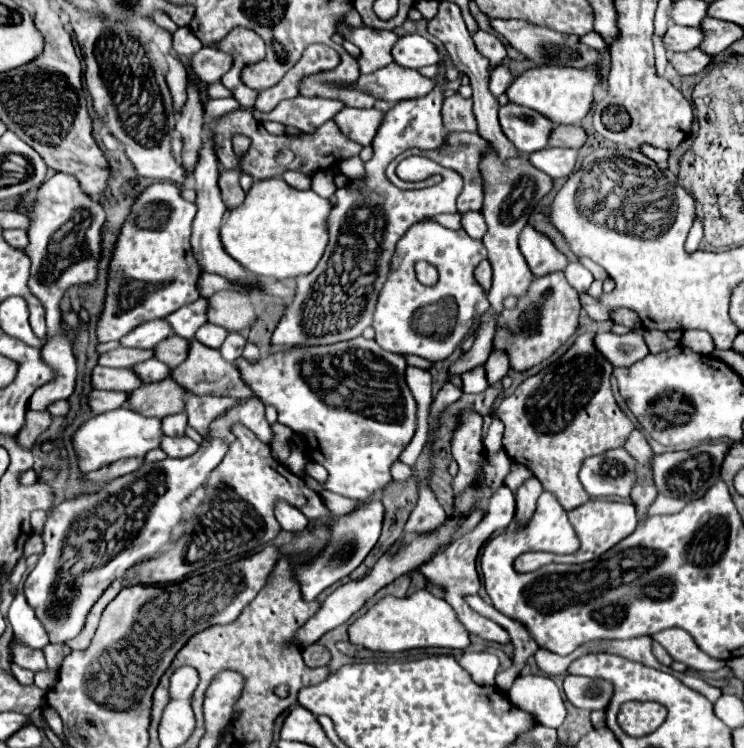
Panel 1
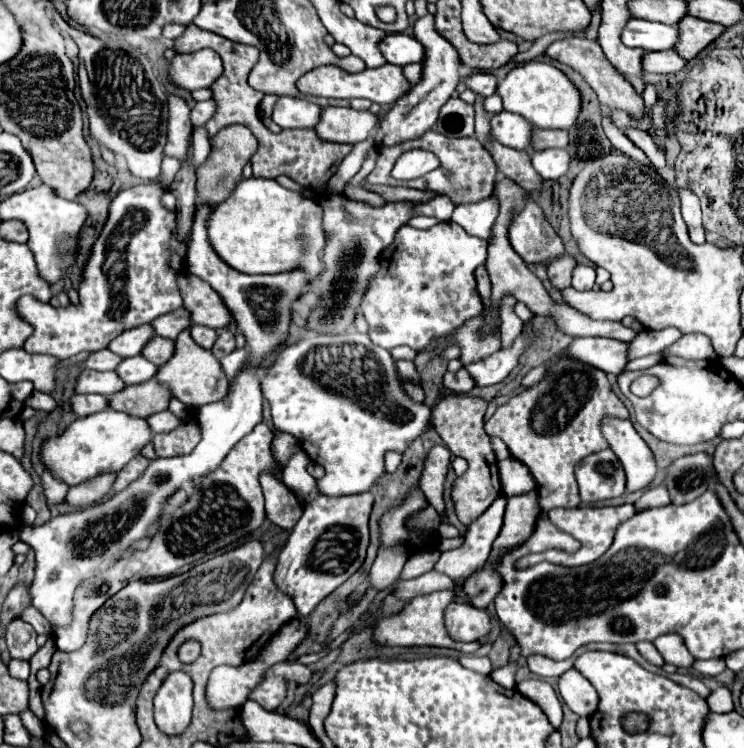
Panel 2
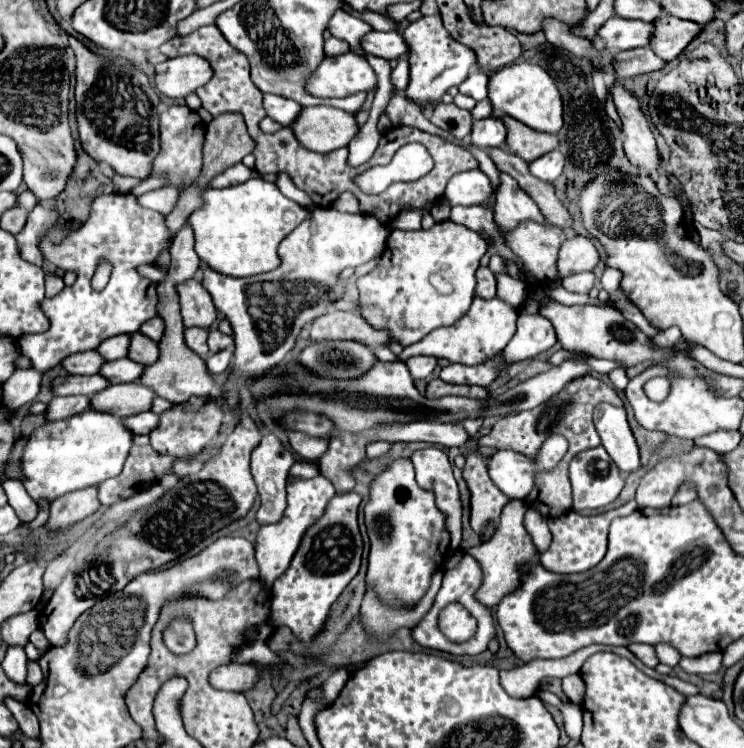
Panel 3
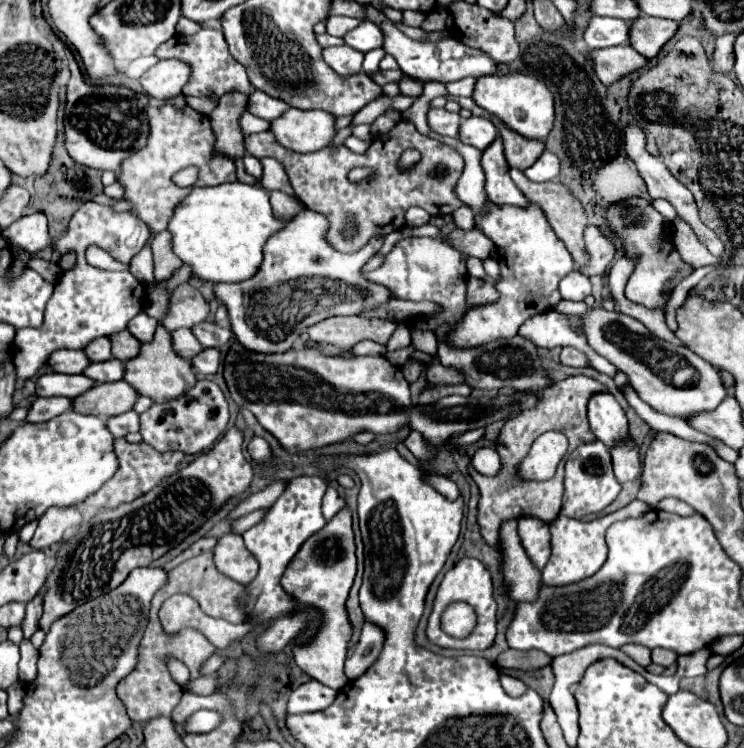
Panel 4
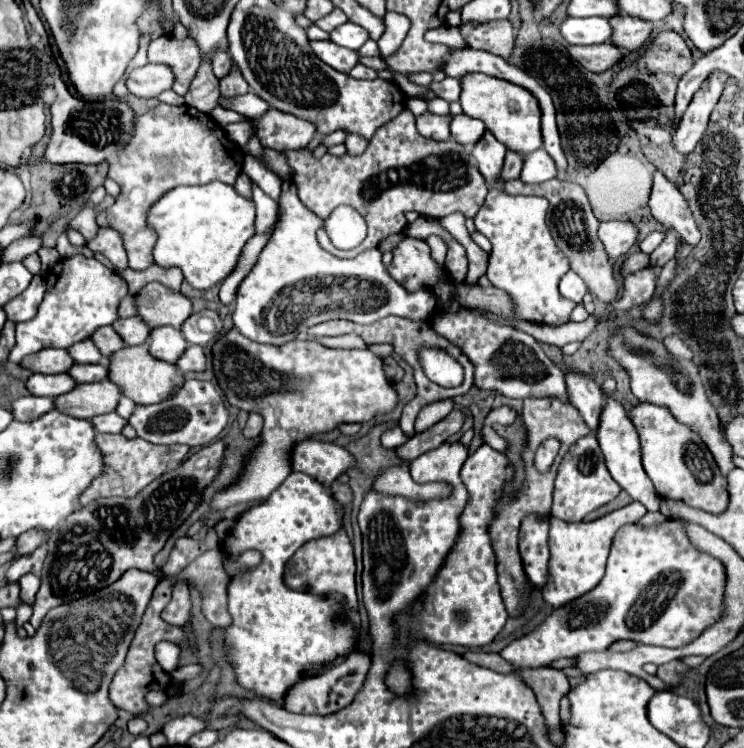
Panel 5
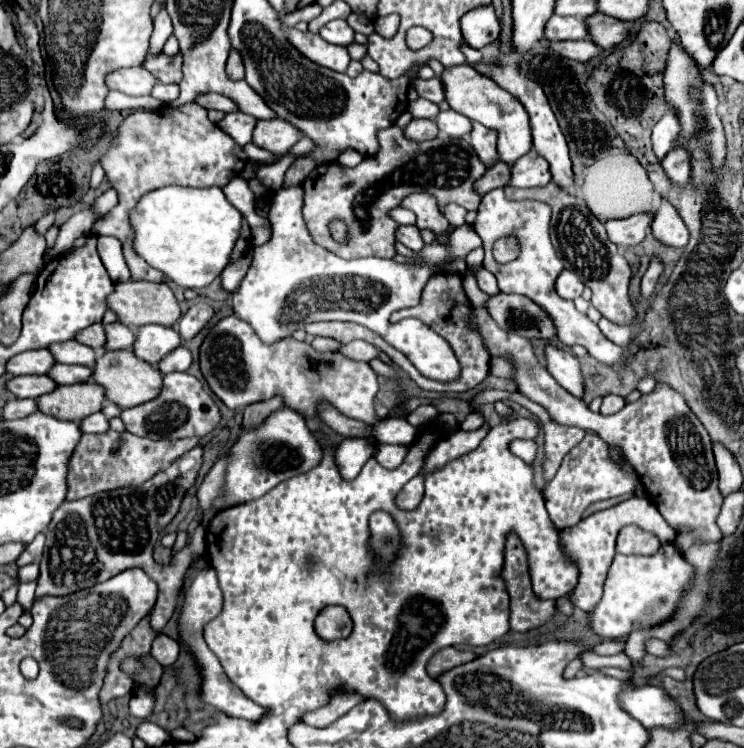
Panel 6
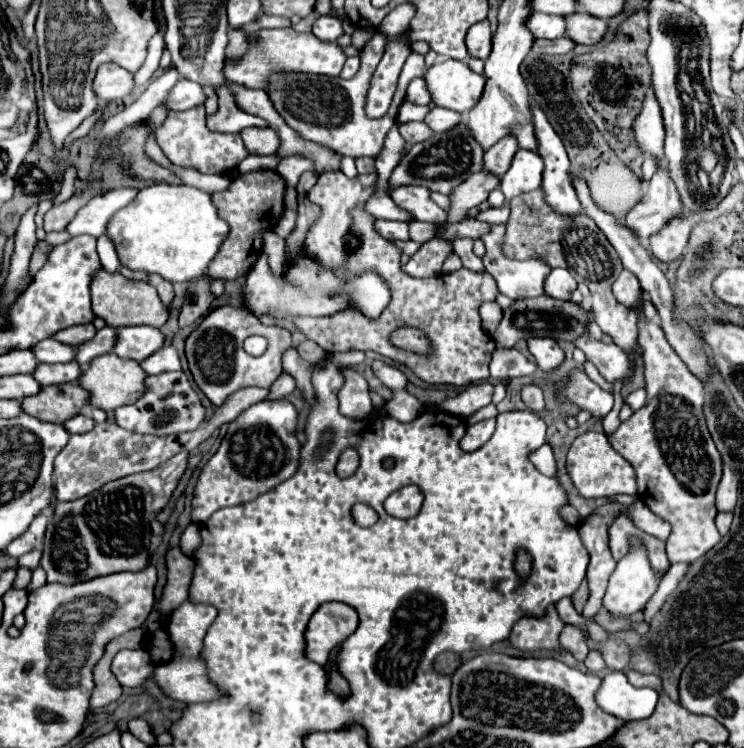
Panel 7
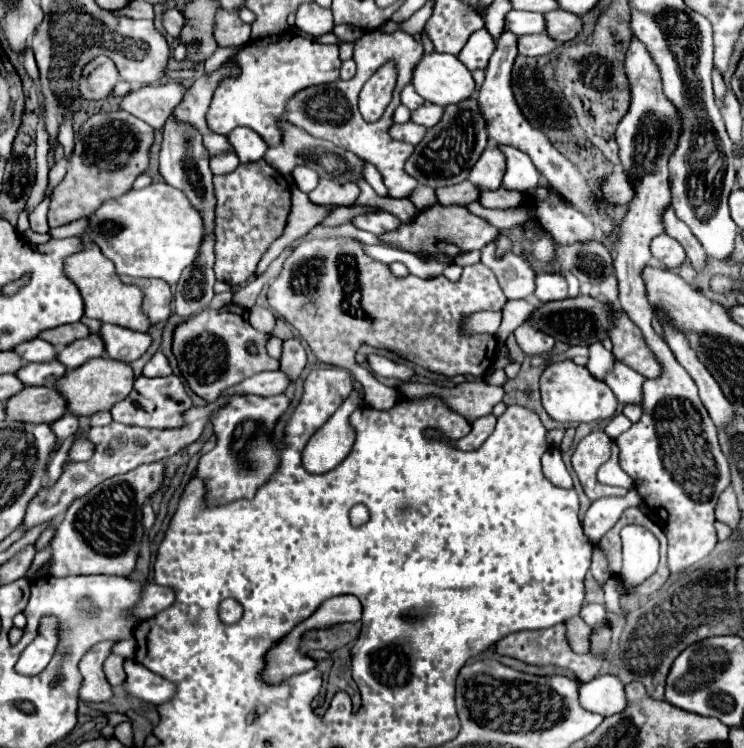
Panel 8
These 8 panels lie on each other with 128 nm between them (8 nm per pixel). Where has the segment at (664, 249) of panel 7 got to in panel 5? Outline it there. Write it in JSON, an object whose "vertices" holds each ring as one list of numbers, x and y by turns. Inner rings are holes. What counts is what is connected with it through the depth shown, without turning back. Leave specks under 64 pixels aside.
{"vertices":[[660,172,654,174,654,186,650,194,650,212,664,228,676,230,682,242,690,246,698,244,700,232,696,228,696,222,692,218,692,212,684,196]]}

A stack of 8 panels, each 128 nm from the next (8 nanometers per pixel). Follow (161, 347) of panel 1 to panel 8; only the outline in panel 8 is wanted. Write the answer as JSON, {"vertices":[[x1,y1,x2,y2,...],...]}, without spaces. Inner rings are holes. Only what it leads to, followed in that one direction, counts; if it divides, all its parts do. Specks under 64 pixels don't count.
{"vertices":[[74,322,74,324,68,324,68,326,60,326,60,328,52,328,48,332,40,332,40,338,42,340,48,340,52,346,56,346,58,350,68,346,70,342,74,340,80,340,80,338,86,338,90,334,90,330,82,324,82,322]]}

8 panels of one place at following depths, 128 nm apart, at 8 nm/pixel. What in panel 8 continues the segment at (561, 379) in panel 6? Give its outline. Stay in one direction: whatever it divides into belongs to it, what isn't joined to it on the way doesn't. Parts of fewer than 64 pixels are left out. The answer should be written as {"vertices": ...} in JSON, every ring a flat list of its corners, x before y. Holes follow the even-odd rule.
{"vertices":[[522,322,516,330,514,330,516,342,518,346,526,352,526,354,548,354,554,346,552,336,540,332,538,328,532,328,532,324]]}

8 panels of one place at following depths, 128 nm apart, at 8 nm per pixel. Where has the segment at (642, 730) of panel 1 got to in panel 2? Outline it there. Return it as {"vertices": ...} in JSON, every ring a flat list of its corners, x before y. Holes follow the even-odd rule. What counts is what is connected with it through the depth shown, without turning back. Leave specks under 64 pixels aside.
{"vertices":[[630,714,624,718,624,728,628,732,638,732,638,730,644,730,646,728,646,720,642,714]]}

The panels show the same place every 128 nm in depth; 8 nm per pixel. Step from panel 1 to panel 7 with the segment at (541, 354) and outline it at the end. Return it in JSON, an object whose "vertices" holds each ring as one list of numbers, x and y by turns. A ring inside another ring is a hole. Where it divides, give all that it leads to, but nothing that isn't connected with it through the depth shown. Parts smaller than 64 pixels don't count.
{"vertices":[[662,166,648,182,644,198,636,204,636,208,632,208,632,212,628,212,624,224,646,240,660,232,660,228,676,216,684,216,684,208,680,204,678,190,668,176,668,168]]}

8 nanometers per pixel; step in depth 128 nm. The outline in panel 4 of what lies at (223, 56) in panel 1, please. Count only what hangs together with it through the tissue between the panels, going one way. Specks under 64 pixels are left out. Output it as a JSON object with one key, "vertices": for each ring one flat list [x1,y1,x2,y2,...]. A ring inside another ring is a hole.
{"vertices":[[160,60,140,78,142,90,158,100,174,98,182,92,182,86,188,82,190,66,180,60]]}

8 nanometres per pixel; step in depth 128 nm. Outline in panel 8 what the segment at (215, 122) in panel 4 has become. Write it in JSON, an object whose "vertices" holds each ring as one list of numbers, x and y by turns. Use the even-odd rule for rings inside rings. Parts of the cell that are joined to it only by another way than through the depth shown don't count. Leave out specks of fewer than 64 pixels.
{"vertices":[[218,8,214,20,214,38,218,46,236,46,250,40,250,24,242,22,236,12,226,12]]}

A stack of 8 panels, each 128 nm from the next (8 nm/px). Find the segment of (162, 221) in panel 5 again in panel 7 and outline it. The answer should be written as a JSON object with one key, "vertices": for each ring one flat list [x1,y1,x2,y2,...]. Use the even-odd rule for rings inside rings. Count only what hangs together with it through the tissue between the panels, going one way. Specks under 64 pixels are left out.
{"vertices":[[160,182,142,188,128,206,118,210,110,218,106,234,114,242,122,266,160,274,170,282,186,282,208,270,210,260,228,234,228,224,218,218,208,192]]}

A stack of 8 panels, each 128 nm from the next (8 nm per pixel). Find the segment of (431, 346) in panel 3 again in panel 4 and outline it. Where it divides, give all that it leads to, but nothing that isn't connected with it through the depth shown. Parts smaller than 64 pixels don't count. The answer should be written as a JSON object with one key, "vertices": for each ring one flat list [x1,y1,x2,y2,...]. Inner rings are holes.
{"vertices":[[486,202,484,208,476,212,474,222,496,246,500,276,494,280,494,286,500,292,500,300,484,304,480,308,482,312,468,312,450,332,450,342,460,348,474,348,498,338,510,338,524,320,558,306,558,282,574,268,570,252,554,234,538,204,530,202,528,208,516,208],[410,346,410,348,402,348,402,350,396,350,396,352,388,352,386,354,386,358,392,362,392,364,396,364,396,366,404,366,404,362,408,360,408,356,410,356,410,352,412,352,414,348]]}

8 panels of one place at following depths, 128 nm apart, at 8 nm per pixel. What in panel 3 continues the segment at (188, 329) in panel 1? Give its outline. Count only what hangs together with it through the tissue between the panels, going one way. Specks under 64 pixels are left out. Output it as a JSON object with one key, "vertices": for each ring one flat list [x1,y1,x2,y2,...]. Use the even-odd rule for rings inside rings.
{"vertices":[[158,316,152,318,152,320,146,320,140,326,140,332,144,332,144,336,148,336,152,340,160,340,162,338,162,332,164,332,164,322]]}

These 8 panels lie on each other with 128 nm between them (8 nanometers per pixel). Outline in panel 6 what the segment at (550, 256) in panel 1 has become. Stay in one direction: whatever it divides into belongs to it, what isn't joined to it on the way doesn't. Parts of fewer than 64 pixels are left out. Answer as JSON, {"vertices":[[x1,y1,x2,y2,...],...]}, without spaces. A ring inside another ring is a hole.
{"vertices":[[478,122,472,124,472,132,470,132,470,144,474,146,476,154,480,156,480,160,486,164,486,166,492,166,498,158,496,158,496,130,492,128,486,128]]}

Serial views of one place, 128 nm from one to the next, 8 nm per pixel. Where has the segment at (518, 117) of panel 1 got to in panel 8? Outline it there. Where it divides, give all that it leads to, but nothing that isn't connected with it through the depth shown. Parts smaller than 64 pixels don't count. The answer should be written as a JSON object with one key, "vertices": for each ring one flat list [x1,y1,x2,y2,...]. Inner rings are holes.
{"vertices":[[422,104,420,108,412,110,410,120,416,124,422,124,426,128,432,128,442,118,442,112,444,112,444,108,436,106,436,104]]}

